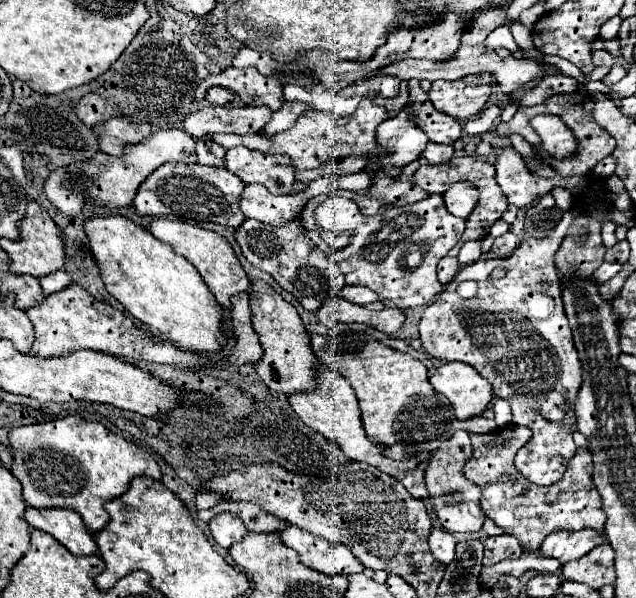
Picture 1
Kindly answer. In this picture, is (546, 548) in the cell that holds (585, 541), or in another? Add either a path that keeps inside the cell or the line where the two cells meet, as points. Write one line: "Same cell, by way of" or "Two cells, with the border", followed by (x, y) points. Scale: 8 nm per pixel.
Same cell, by way of (576, 551), (556, 540)

